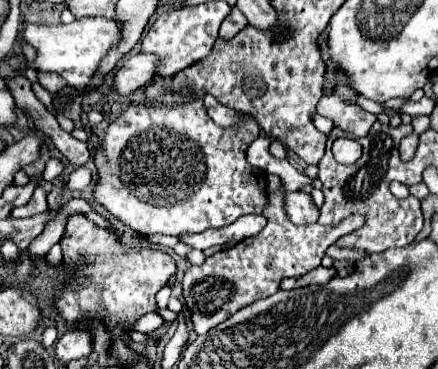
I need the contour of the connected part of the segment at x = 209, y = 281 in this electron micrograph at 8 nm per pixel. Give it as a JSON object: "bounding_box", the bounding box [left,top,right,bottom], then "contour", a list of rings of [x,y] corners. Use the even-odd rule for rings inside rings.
{"bounding_box":[183,179,365,335],"contour":[[[281,179],[281,191],[267,193],[267,205],[263,209],[263,217],[267,217],[265,229],[257,235],[243,239],[235,247],[227,251],[219,251],[207,257],[201,265],[191,265],[183,277],[183,297],[185,305],[191,313],[191,325],[197,335],[207,333],[229,315],[239,311],[245,305],[251,305],[257,299],[265,299],[279,291],[279,281],[283,277],[301,277],[311,269],[321,265],[321,259],[329,245],[333,245],[339,237],[357,231],[365,224],[365,218],[353,214],[343,219],[335,227],[323,227],[318,223],[309,225],[293,225],[284,209],[285,191],[299,189],[303,185],[287,185]]]}

